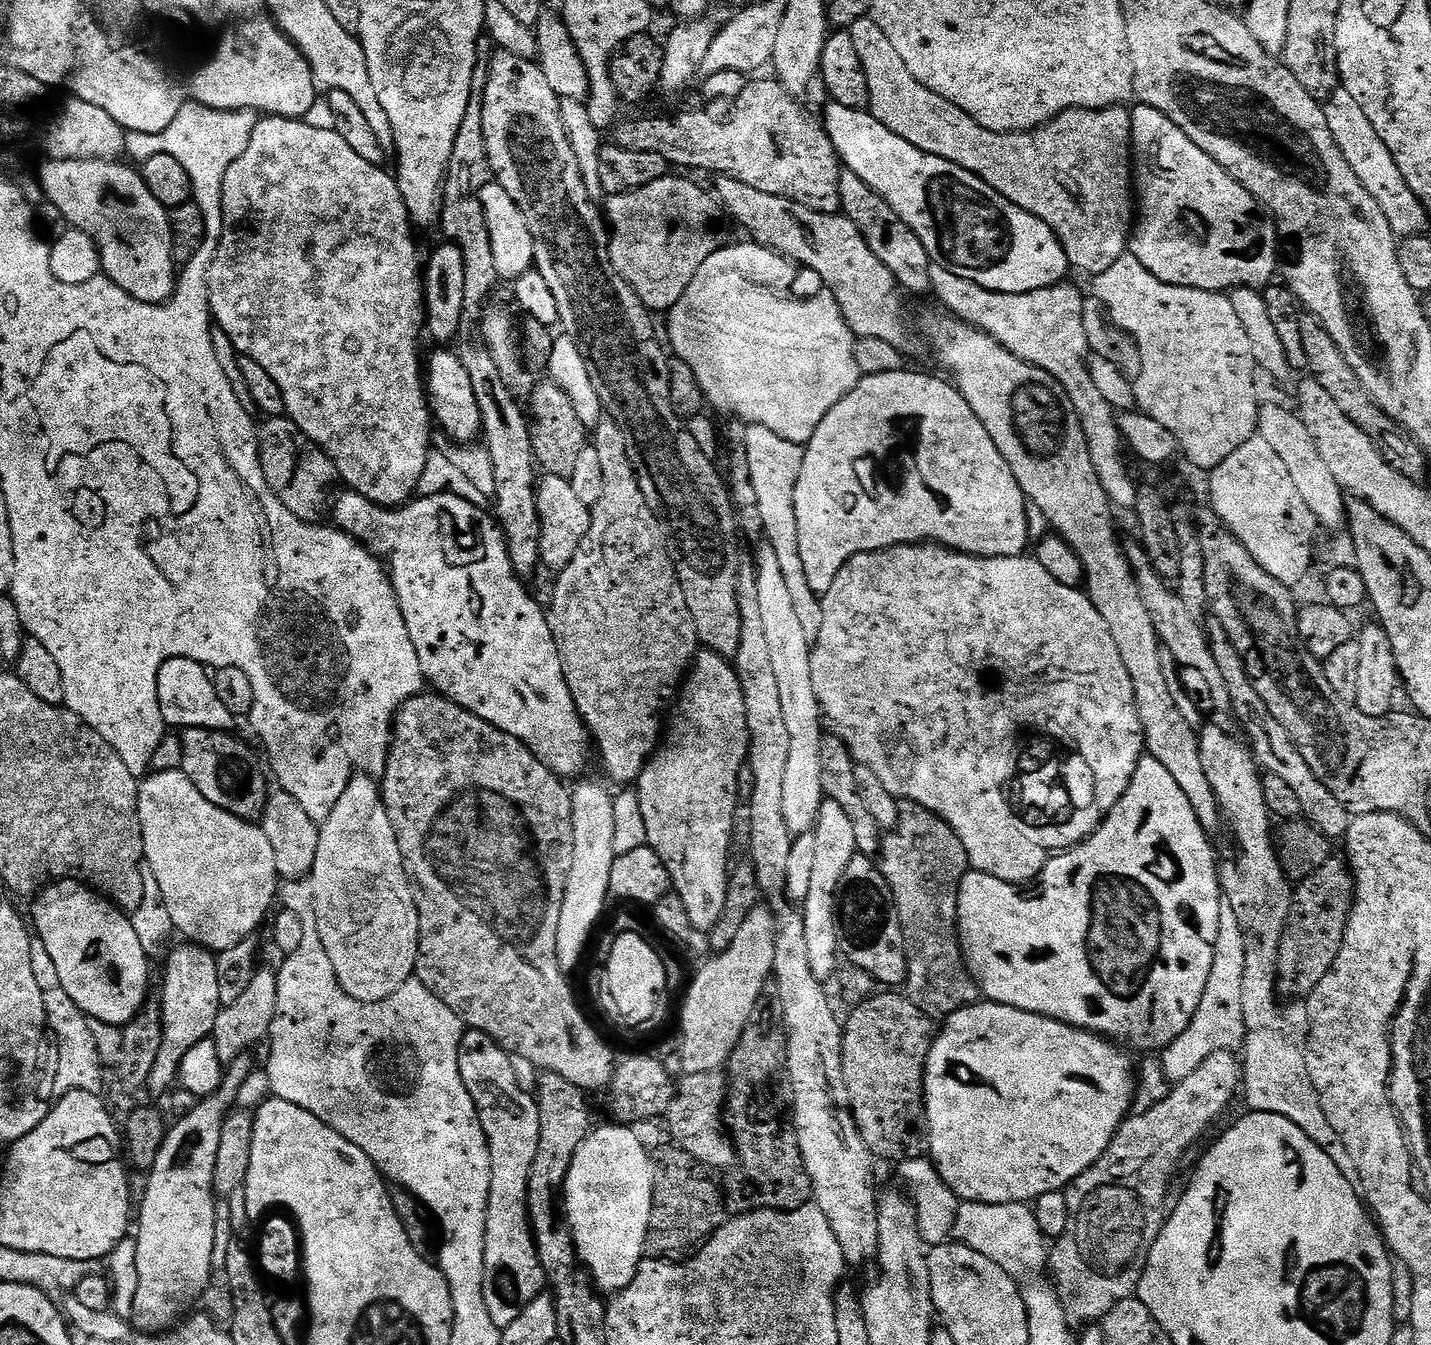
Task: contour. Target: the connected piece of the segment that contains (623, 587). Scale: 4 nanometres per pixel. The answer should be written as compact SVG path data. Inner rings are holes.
M602 418L590 432L590 447L598 450L598 459L602 466L603 489L602 498L591 508L592 521L588 533L576 550L570 563L555 577L556 585L552 588L552 605L547 605L546 615L548 625L554 634L554 646L558 646L558 658L562 662L562 674L568 683L570 694L576 703L580 717L584 719L584 727L588 729L594 748L600 751L600 760L604 763L604 772L620 786L632 786L639 780L642 770L648 765L653 752L656 751L662 740L662 720L656 715L667 709L677 699L682 687L681 681L693 660L698 655L698 641L694 630L694 618L690 618L690 610L686 606L686 598L682 594L682 586L676 577L676 568L668 556L668 544L664 541L664 532L654 518L654 510L646 502L646 494L642 494L642 486L638 486L638 478L634 466L630 462L630 454L626 454L626 437L622 430L618 430L618 422Z

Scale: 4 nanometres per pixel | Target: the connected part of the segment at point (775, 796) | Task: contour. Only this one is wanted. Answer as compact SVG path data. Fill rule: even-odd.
M751 555L739 557L740 565L738 566L738 574L736 575L736 593L738 594L738 614L742 618L742 636L738 642L738 654L734 658L734 667L736 677L742 686L742 698L746 706L746 726L748 727L748 758L746 766L754 774L754 794L750 794L750 798L746 802L748 808L748 856L747 859L752 865L756 882L760 887L761 897L766 901L767 907L770 909L774 922L776 923L776 933L774 934L774 966L772 967L771 979L778 986L778 998L782 1002L782 1018L784 1019L784 1037L788 1040L788 1058L786 1067L788 1067L788 1084L792 1087L792 1117L790 1123L796 1129L796 1137L798 1138L798 1146L802 1150L802 1162L806 1166L806 1174L810 1174L810 1182L812 1183L812 1200L822 1210L822 1214L826 1214L826 1222L830 1222L830 1230L834 1230L834 1238L838 1238L838 1246L842 1246L842 1254L844 1255L845 1265L864 1264L875 1261L876 1251L878 1250L878 1210L880 1202L878 1199L878 1187L876 1188L876 1172L872 1169L874 1165L874 1157L872 1152L866 1146L866 1142L862 1142L862 1134L858 1134L858 1126L852 1117L852 1107L850 1106L850 1098L846 1094L846 1082L842 1074L842 1038L844 1030L842 1027L841 1017L836 1017L836 1012L832 1009L832 1004L828 1001L828 996L824 993L825 985L817 979L810 970L810 957L806 947L806 928L804 926L804 914L799 907L790 903L789 897L786 895L788 890L788 879L786 878L786 862L788 861L788 849L790 847L790 833L784 824L782 818L782 770L786 770L786 754L788 753L788 743L790 742L790 734L786 734L786 722L782 722L782 698L778 698L778 681L774 678L774 669L772 656L766 638L764 624L762 622L760 603L758 602L758 574L756 573L756 561Z

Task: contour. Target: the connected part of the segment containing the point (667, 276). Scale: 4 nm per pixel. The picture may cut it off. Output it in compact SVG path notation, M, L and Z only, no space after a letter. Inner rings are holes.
M669 174L664 176L658 182L650 182L650 186L642 186L641 188L635 188L632 192L620 192L617 196L608 196L606 202L608 202L608 212L606 208L606 224L610 229L610 235L608 237L608 253L610 254L610 262L614 266L614 270L623 280L628 283L634 291L638 294L638 298L642 303L646 305L653 313L664 314L667 313L669 308L672 308L678 302L678 298L682 298L684 288L690 286L690 282L694 278L694 274L698 274L698 270L702 266L702 262L706 262L706 258L718 248L718 242L716 242L716 232L712 229L712 204L714 208L714 200L711 195L708 196L695 184L692 180L683 180L680 176L675 174Z

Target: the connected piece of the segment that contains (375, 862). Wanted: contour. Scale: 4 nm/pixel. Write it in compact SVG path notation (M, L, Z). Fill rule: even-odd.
M367 774L353 775L346 790L333 800L336 801L328 817L319 825L318 854L310 873L310 910L316 915L316 936L322 938L322 946L330 957L330 966L334 966L342 990L346 990L350 998L373 1004L390 998L398 986L413 979L420 949L416 899L402 862L402 850L398 850L398 838L394 838L394 826L390 826L390 814L386 814L379 783Z

